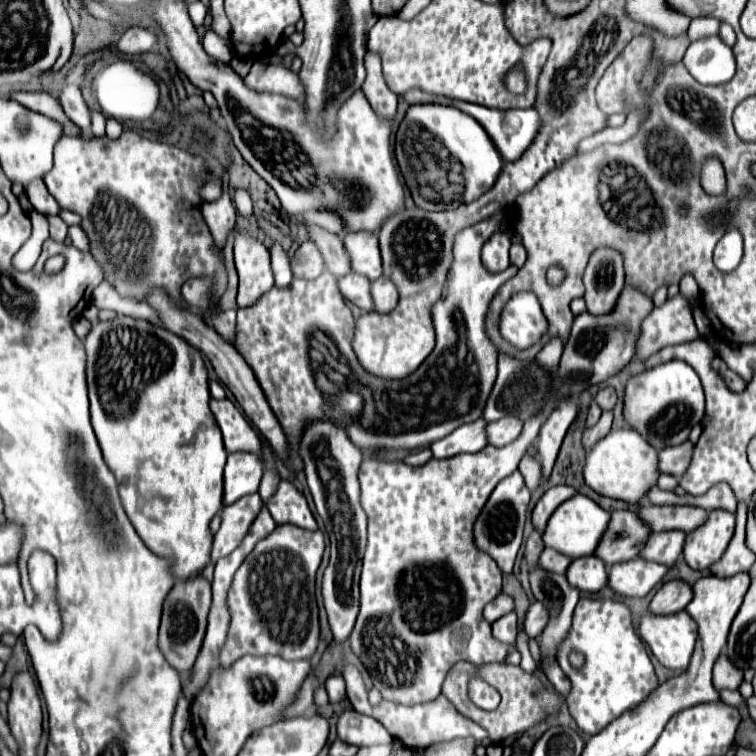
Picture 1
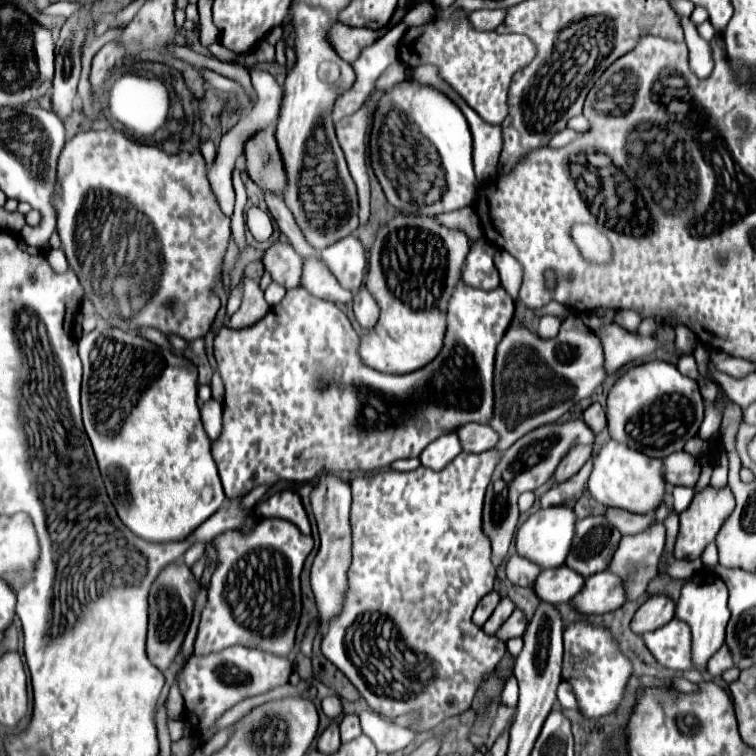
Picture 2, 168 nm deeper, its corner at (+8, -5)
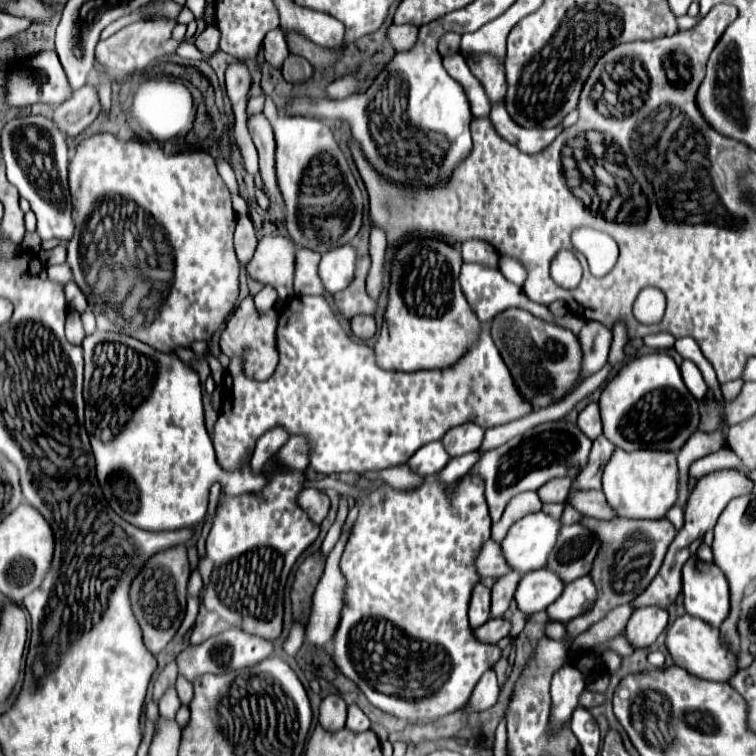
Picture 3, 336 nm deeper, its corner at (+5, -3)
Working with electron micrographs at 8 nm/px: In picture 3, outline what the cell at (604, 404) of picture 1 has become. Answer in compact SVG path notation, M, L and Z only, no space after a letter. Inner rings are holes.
M596 402L588 404L588 406L580 412L580 416L578 416L578 428L580 428L590 440L594 440L594 438L598 438L598 436L602 434L600 408L598 408Z

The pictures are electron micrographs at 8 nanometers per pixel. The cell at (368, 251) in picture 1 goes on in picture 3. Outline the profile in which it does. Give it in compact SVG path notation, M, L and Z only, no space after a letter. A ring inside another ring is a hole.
M350 244L334 248L322 256L318 266L318 276L322 278L326 292L334 294L338 290L344 290L352 282L356 258L358 254Z

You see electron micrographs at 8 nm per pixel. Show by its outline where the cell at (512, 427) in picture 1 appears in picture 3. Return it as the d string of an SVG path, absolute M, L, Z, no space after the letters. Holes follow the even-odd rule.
M468 422L468 424L456 426L454 430L448 430L440 442L446 446L446 452L454 458L454 456L462 456L478 450L478 446L482 444L482 438L484 438L484 428Z

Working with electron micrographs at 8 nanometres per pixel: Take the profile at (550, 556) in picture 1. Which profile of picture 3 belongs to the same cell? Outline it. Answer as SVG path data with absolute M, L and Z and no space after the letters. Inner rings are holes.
M490 538L490 542L482 544L482 550L478 552L478 574L480 578L500 578L502 574L508 574L512 568L506 564L506 560L502 558L502 552L500 552L500 546L498 542L494 542Z

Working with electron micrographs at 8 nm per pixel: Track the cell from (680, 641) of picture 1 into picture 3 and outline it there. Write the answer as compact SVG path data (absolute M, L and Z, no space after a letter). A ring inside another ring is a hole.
M680 616L666 634L666 648L672 654L674 664L680 668L688 670L690 674L704 678L704 680L716 680L716 682L728 682L736 672L738 672L738 662L736 654L730 654L726 646L722 646L720 640L720 630L714 630L712 626L706 626L700 618L690 618L690 616Z

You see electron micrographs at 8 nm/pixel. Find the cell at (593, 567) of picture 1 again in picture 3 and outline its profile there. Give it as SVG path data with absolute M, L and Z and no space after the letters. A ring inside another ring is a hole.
M546 568L534 570L522 576L514 594L514 602L520 612L534 614L546 610L562 594L562 588L564 584L554 572Z

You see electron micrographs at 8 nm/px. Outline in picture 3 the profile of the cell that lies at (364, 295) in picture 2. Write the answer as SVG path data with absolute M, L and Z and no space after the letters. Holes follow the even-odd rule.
M356 316L350 320L350 328L356 338L370 340L376 334L376 322L370 316Z

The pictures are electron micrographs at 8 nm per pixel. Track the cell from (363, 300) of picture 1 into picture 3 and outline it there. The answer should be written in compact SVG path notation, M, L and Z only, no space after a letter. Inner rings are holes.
M308 248L296 250L296 268L294 268L294 292L296 296L306 294L324 294L324 286L318 276L320 254Z

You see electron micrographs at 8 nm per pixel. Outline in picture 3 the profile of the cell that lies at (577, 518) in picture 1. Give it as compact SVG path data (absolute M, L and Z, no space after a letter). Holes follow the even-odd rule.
M534 512L534 514L520 518L516 524L510 526L506 538L500 542L506 562L512 566L512 570L518 570L520 574L526 574L538 568L546 568L546 560L556 544L558 530L560 530L560 520L554 520L544 512Z

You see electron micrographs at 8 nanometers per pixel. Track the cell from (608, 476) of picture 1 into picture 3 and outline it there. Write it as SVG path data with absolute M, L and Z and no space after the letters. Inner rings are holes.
M616 448L604 468L602 490L612 510L622 518L664 518L678 496L676 454L666 454L660 450L624 452L622 448Z

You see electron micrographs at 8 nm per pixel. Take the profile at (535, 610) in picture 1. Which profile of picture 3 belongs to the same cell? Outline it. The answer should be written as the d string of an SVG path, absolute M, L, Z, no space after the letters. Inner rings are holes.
M490 618L484 626L474 630L474 636L484 644L496 644L500 638L508 636L508 632L510 632L510 622L502 618Z

